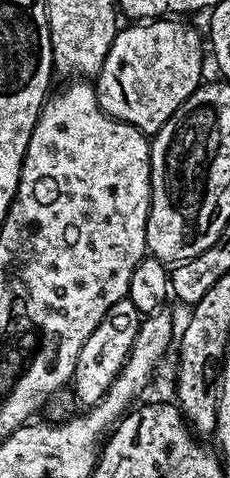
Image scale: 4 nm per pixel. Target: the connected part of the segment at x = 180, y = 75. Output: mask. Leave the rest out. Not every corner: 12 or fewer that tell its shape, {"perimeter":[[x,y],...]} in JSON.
{"perimeter":[[185,20],[118,29],[101,109],[152,136],[202,85]]}

